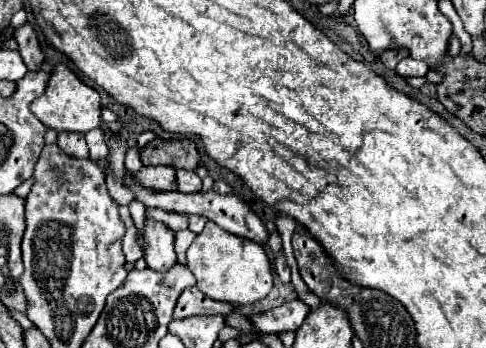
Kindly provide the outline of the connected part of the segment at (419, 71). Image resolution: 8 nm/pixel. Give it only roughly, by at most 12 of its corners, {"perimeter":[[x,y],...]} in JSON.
{"perimeter":[[404,57],[396,65],[402,77],[424,77],[428,71],[426,61]]}

